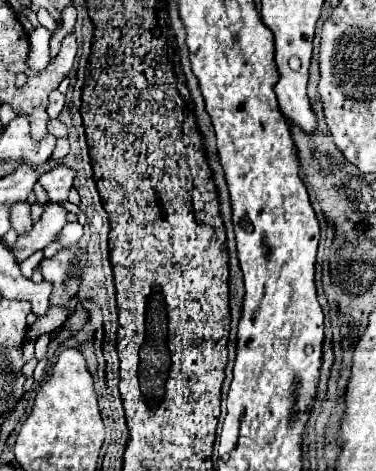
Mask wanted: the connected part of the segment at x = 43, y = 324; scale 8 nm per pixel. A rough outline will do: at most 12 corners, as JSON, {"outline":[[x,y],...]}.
{"outline":[[50,306],[48,314],[38,318],[24,342],[42,334],[54,334],[66,322],[62,306]]}

